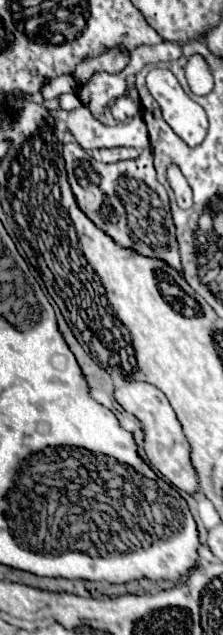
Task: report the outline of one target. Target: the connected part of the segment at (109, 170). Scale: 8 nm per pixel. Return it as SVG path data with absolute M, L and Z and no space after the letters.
M68 141L64 143L64 159L68 179L80 209L100 229L112 235L112 239L116 239L116 243L120 243L122 247L132 247L142 255L162 257L164 261L174 263L174 267L183 276L168 193L156 181L150 149L144 149L140 153L140 159L106 165L86 157L86 151L76 141Z

